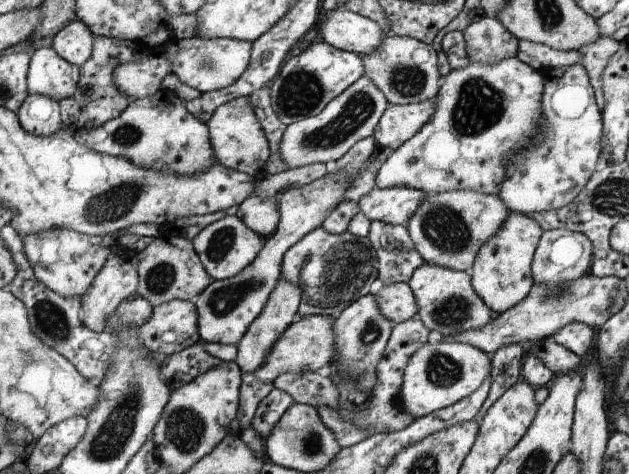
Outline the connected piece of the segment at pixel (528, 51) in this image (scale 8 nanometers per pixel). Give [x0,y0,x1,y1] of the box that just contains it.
[515,41,580,74]

